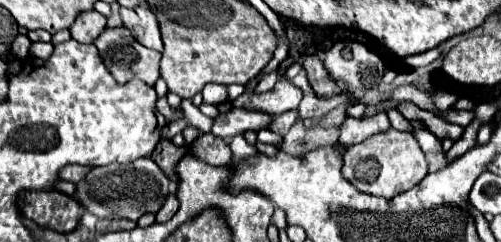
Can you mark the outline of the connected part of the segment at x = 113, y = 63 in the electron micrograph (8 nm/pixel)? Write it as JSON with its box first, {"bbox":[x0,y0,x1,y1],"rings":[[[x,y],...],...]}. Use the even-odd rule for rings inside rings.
{"bbox":[94,38,160,86],"rings":[[[98,38],[94,42],[100,50],[100,56],[102,56],[102,62],[106,64],[108,72],[114,76],[114,80],[118,84],[126,84],[130,82],[132,78],[138,78],[142,80],[144,84],[148,86],[154,86],[156,80],[160,78],[160,52],[154,52],[152,48],[146,48],[142,44],[138,44],[134,38],[128,42],[128,44],[100,44]]]}

